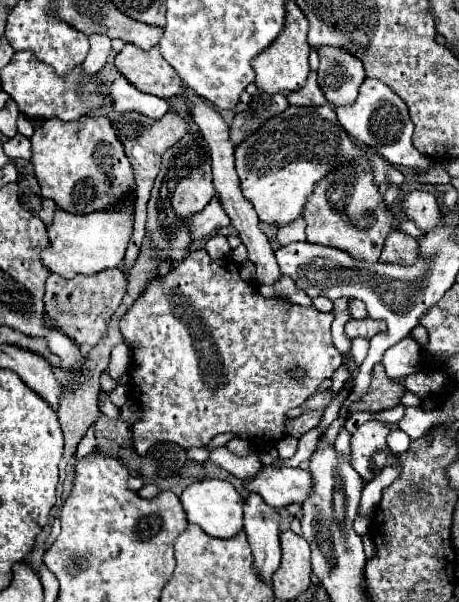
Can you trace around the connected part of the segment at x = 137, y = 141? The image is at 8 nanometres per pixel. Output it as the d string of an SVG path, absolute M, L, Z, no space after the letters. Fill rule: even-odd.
M168 111L160 121L154 121L154 119L146 117L146 115L140 115L140 113L126 113L126 115L120 115L114 121L114 131L116 131L120 143L124 145L126 157L130 159L132 169L134 169L134 175L136 175L136 204L133 234L123 259L124 265L127 268L131 268L139 255L142 241L146 236L147 204L150 199L154 179L160 173L160 159L166 153L166 149L170 149L174 143L178 143L188 133L188 123L186 123L186 119L182 119L180 115L176 115L172 111Z

